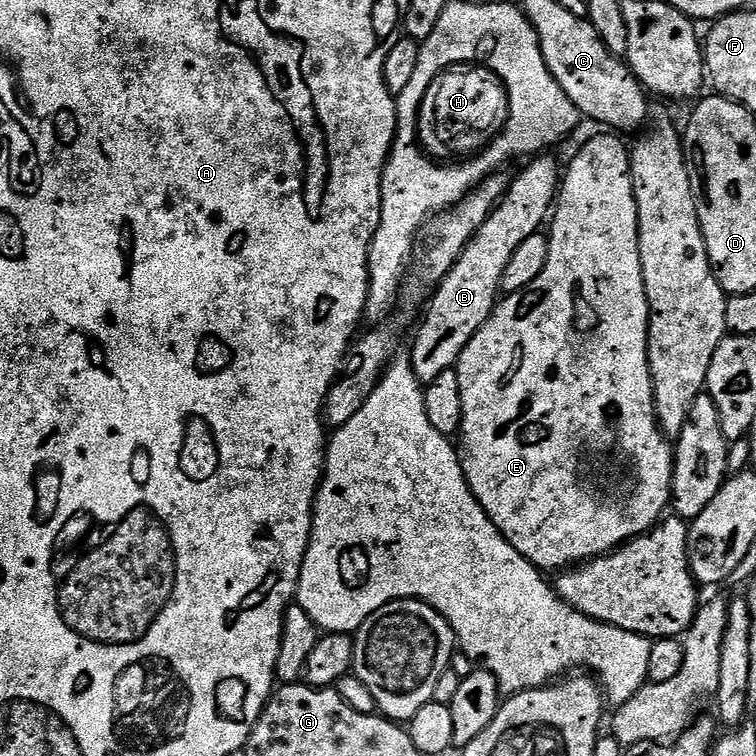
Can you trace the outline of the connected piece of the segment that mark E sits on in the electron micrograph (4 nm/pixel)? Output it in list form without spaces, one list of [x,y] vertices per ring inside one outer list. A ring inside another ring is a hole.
[[[608,135],[612,136],[596,136],[593,140],[586,141],[581,146],[580,153],[569,164],[566,164],[558,199],[550,216],[552,232],[550,231],[548,236],[548,261],[542,274],[538,274],[538,278],[529,288],[524,288],[520,292],[507,293],[497,303],[490,318],[481,326],[478,334],[470,338],[466,350],[462,350],[460,360],[454,369],[458,374],[458,386],[462,386],[462,426],[460,427],[462,437],[464,436],[462,459],[470,490],[478,503],[484,507],[486,514],[494,522],[494,526],[508,539],[510,546],[514,546],[514,550],[518,550],[522,558],[526,558],[535,568],[541,570],[547,569],[546,567],[566,570],[571,566],[579,566],[598,556],[605,556],[608,552],[616,551],[627,541],[628,533],[633,537],[651,532],[656,527],[657,521],[669,511],[672,503],[674,448],[669,437],[664,435],[656,417],[656,399],[652,389],[652,371],[648,361],[648,295],[642,274],[640,239],[638,238],[638,206],[632,185],[630,148],[627,143],[624,145],[620,141],[623,139],[619,135]],[[576,456],[578,456],[578,466],[582,466],[582,488],[580,488],[580,480],[576,480]],[[584,488],[610,488],[610,490],[596,490],[596,498],[594,498],[596,504],[592,504],[592,496],[588,496]],[[562,500],[568,500],[566,511],[560,511]],[[652,500],[654,502],[650,510],[651,518],[634,516],[641,512],[644,502]]]

